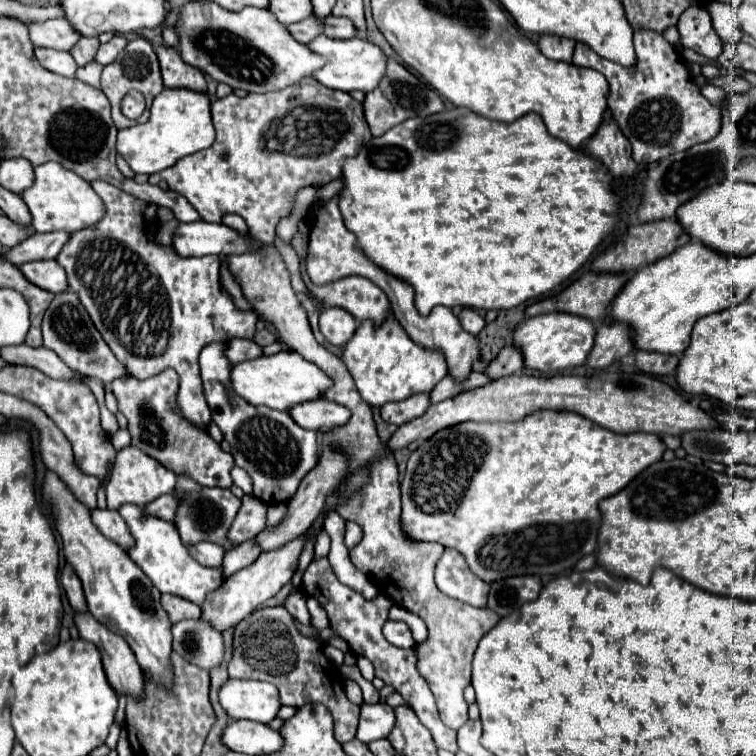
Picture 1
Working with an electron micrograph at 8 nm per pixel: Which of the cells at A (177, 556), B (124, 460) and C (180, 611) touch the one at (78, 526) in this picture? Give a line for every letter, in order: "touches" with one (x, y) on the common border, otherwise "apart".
A: touches (143, 572)
B: apart
C: touches (165, 609)

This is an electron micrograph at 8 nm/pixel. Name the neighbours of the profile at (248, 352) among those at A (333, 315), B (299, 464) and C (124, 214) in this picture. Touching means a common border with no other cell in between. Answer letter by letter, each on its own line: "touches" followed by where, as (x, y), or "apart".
A: apart
B: touches (227, 355)
C: touches (240, 338)

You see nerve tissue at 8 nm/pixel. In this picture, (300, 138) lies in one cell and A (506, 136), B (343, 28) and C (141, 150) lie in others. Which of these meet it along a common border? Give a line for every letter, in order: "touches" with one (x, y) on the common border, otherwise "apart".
A: touches (353, 156)
B: apart
C: touches (198, 150)

